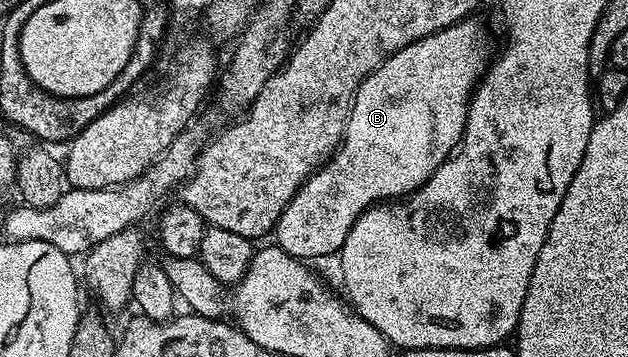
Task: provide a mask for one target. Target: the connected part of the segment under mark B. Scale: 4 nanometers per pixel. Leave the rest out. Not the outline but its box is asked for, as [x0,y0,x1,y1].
[273,18,488,262]

